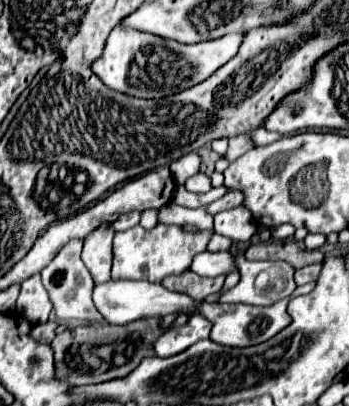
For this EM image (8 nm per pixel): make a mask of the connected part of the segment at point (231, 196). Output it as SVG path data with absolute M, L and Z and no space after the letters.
M228 191L224 197L220 197L218 201L210 203L208 205L208 211L212 215L216 215L218 211L224 211L224 209L232 209L232 207L238 207L244 203L244 195L240 195L240 191Z

